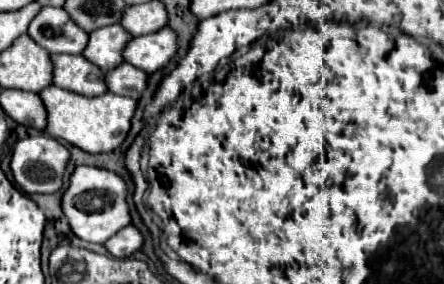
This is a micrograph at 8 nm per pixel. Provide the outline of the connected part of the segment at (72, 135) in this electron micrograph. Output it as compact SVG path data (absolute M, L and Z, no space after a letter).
M57 86L45 88L45 92L39 92L45 110L47 110L47 128L45 132L49 136L61 138L85 152L111 152L115 150L127 136L131 128L131 116L135 112L135 100L129 100L125 96L117 96L111 92L105 92L103 96L85 98L81 94L61 90Z

